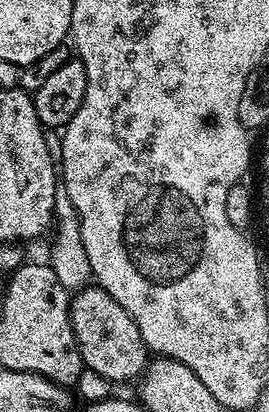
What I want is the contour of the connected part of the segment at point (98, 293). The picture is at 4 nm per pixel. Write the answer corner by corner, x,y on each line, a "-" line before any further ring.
91,283
84,289
79,289
70,298
70,322
72,331
76,335
76,343
80,347
83,366
90,369
98,377
106,381
131,381
137,382
146,372
148,364
148,350
144,339
140,335
140,327
104,291
97,283

